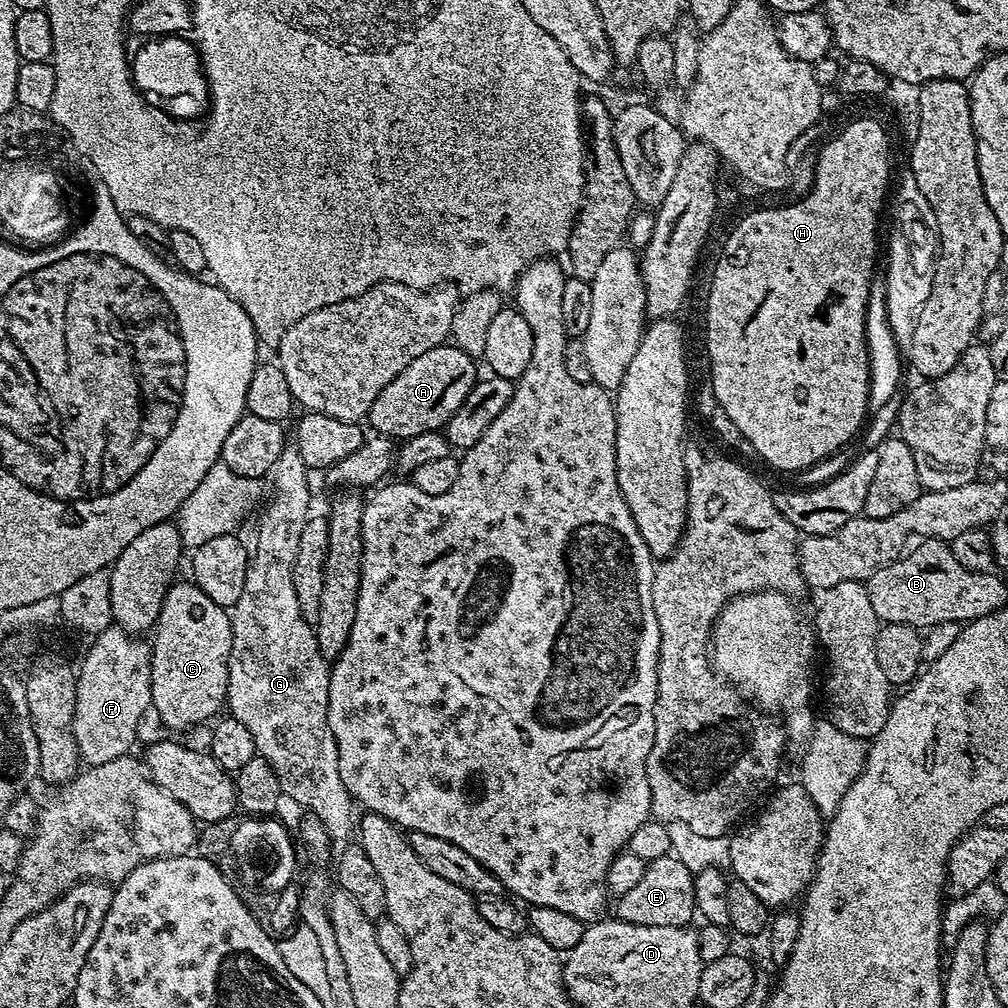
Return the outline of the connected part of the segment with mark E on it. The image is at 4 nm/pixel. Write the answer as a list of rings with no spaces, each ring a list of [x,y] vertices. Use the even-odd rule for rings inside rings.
[[[673,854],[663,856],[645,863],[642,879],[628,891],[622,894],[614,904],[615,915],[619,919],[625,920],[627,924],[637,924],[638,926],[678,926],[683,928],[691,925],[697,915],[696,903],[694,902],[694,873],[680,862]]]

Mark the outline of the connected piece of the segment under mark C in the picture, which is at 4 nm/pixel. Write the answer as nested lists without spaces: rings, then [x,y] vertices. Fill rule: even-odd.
[[[195,582],[180,583],[173,583],[166,594],[150,636],[152,708],[168,728],[207,725],[228,699],[228,659],[232,645],[229,609],[206,598]]]

